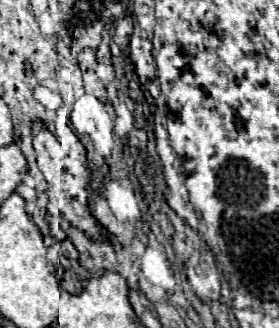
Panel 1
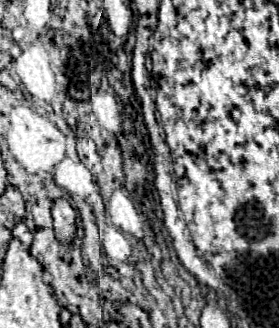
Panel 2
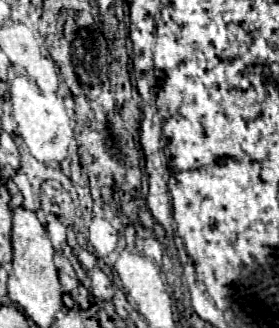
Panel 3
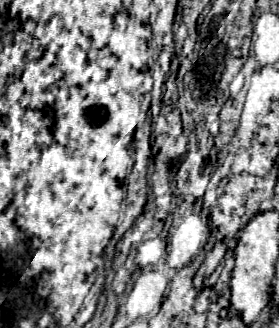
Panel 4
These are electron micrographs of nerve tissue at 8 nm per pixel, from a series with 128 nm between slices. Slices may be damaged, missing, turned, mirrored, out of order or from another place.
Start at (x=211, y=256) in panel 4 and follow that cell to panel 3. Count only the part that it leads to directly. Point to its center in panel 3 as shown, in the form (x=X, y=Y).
(x=102, y=286)

